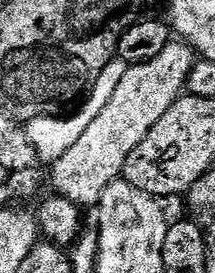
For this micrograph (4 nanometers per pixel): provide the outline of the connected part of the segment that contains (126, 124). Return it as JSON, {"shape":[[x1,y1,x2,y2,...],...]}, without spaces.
{"shape":[[171,42,152,58,152,62,127,67,120,86,108,98,104,110,78,136,75,143,51,165,50,180,57,195,81,208,97,205,104,190,119,179,129,154,144,140,148,130,168,114,168,110,183,95,186,80,194,69,196,53,185,42]]}

